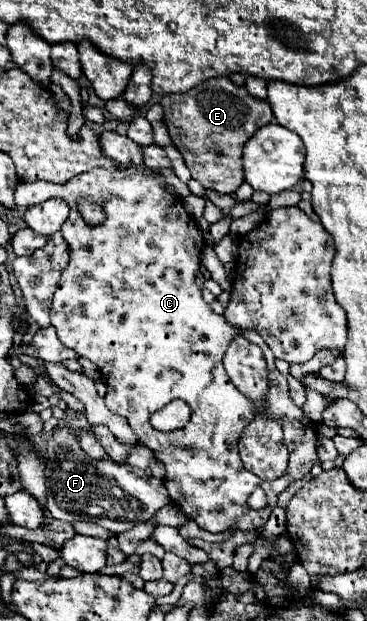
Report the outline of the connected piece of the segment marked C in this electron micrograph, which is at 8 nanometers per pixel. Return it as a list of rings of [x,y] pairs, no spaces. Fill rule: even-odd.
[[[94,168],[86,174],[80,174],[78,178],[72,178],[66,186],[54,186],[50,182],[30,182],[30,184],[20,182],[16,188],[18,206],[28,208],[32,204],[40,204],[50,198],[62,198],[70,206],[70,216],[62,224],[62,234],[70,246],[70,262],[62,272],[62,278],[58,282],[52,300],[52,312],[50,312],[52,326],[56,328],[60,342],[66,348],[76,350],[82,358],[92,360],[100,368],[104,380],[108,380],[106,406],[116,414],[124,416],[132,432],[138,436],[138,442],[148,446],[156,458],[164,464],[166,470],[164,486],[170,494],[170,500],[190,520],[194,520],[202,530],[208,532],[228,532],[228,530],[252,532],[262,528],[268,522],[272,508],[278,504],[280,492],[286,486],[290,486],[294,480],[300,480],[310,472],[312,462],[318,458],[316,454],[318,434],[312,428],[314,424],[304,416],[302,408],[298,408],[292,402],[288,394],[286,376],[282,376],[276,370],[272,350],[262,342],[258,334],[254,334],[254,330],[246,332],[248,340],[258,344],[264,350],[268,372],[272,374],[268,376],[268,394],[262,402],[262,408],[256,408],[252,400],[248,400],[242,392],[238,392],[236,386],[230,382],[228,374],[224,372],[222,356],[226,352],[226,344],[230,344],[230,340],[238,334],[238,328],[228,324],[224,316],[214,314],[210,304],[202,300],[202,292],[196,284],[196,274],[200,270],[204,236],[196,220],[190,218],[182,202],[164,188],[162,176],[124,174],[120,170],[110,172],[104,168]],[[78,198],[100,204],[108,214],[106,224],[94,228],[88,226],[76,208]],[[176,398],[186,400],[188,406],[192,408],[190,422],[182,430],[174,430],[174,432],[154,430],[148,422],[150,414],[154,410],[164,408],[168,402]],[[256,412],[262,412],[264,416],[284,426],[290,464],[288,464],[288,472],[274,482],[260,480],[254,474],[246,472],[238,454],[238,440],[242,436],[242,430],[254,420]],[[256,486],[260,486],[268,498],[262,510],[254,510],[246,504],[248,496],[254,492]]]

